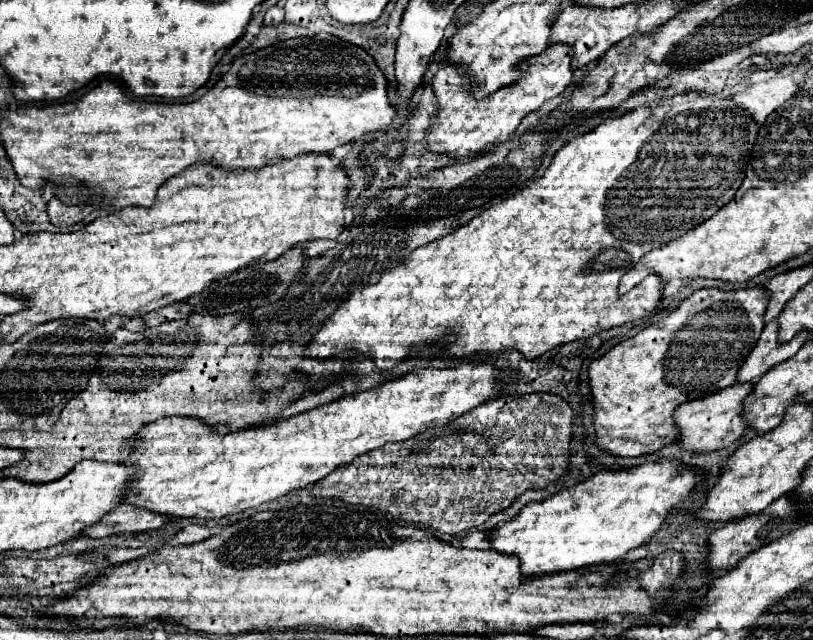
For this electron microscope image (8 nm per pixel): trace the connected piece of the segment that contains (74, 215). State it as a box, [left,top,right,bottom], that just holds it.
[47,197,83,227]

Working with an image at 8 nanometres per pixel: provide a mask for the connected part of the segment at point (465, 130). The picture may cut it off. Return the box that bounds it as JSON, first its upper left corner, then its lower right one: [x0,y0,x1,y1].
[427,45,571,159]

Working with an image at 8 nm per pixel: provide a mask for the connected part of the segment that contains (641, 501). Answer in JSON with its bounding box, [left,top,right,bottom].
[489,459,705,577]

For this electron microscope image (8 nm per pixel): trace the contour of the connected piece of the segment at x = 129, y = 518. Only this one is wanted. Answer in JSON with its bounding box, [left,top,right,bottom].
[81,503,169,539]

